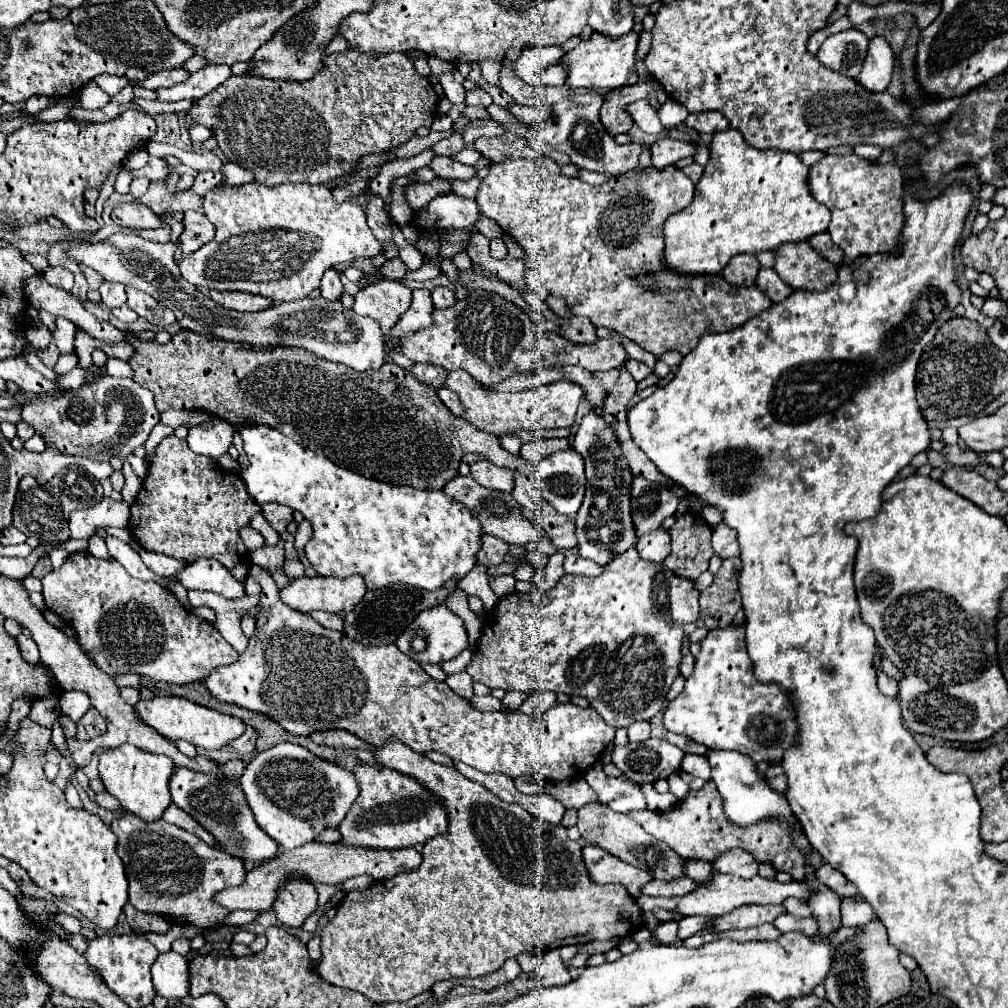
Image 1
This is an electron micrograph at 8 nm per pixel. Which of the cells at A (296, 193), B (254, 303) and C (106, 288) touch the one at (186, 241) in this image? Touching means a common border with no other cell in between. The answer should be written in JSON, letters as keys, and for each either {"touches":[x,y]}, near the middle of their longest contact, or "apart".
{"A":{"touches":[210,240]},"B":"apart","C":"apart"}

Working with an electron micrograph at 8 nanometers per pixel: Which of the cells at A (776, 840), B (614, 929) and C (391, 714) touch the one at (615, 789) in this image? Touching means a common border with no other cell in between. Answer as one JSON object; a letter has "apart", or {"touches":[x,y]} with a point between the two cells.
{"A":{"touches":[637,810]},"B":"apart","C":{"touches":[590,767]}}

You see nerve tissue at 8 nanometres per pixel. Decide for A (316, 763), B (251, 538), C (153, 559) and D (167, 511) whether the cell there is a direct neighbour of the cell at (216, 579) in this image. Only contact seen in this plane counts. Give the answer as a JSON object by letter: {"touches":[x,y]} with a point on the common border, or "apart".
{"A":"apart","B":"apart","C":{"touches":[179,571]},"D":{"touches":[220,563]}}

